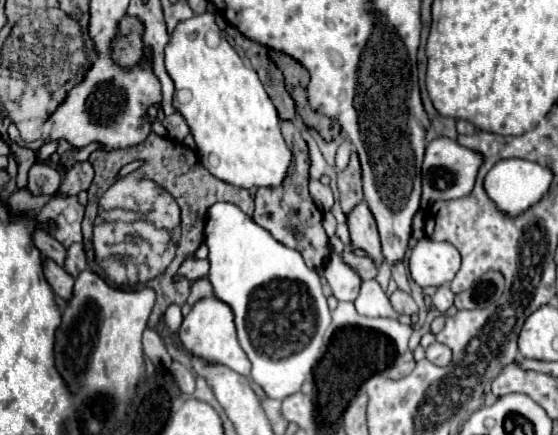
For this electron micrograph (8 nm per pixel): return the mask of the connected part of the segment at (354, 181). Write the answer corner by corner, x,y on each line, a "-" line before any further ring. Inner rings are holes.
356,153
350,155
348,167
338,173
338,189
342,211
348,215
362,201
362,173
360,159
356,157

